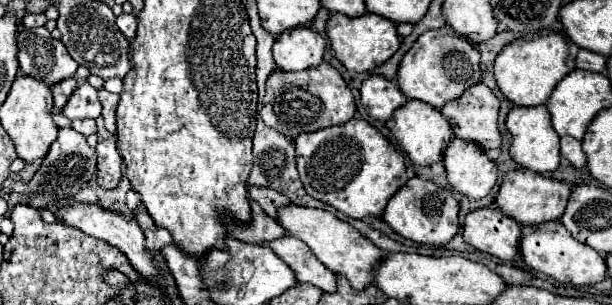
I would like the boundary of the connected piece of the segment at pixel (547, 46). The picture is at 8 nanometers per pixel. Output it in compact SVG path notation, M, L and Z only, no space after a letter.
M561 33L519 37L501 49L501 53L497 55L497 59L493 63L497 87L513 105L523 105L523 107L543 105L549 99L555 85L567 73L571 73L575 69L573 59L575 59L577 51L579 51L579 47Z

